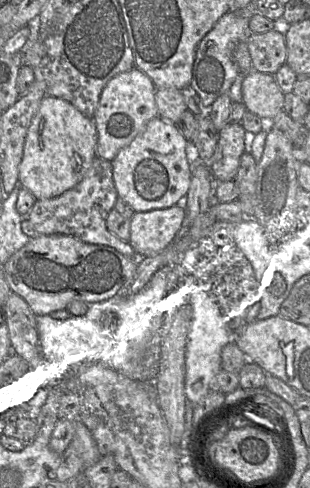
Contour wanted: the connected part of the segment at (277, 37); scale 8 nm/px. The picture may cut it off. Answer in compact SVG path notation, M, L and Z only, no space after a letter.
M273 30L264 34L250 34L247 44L252 70L275 76L287 62L287 44L284 31Z

